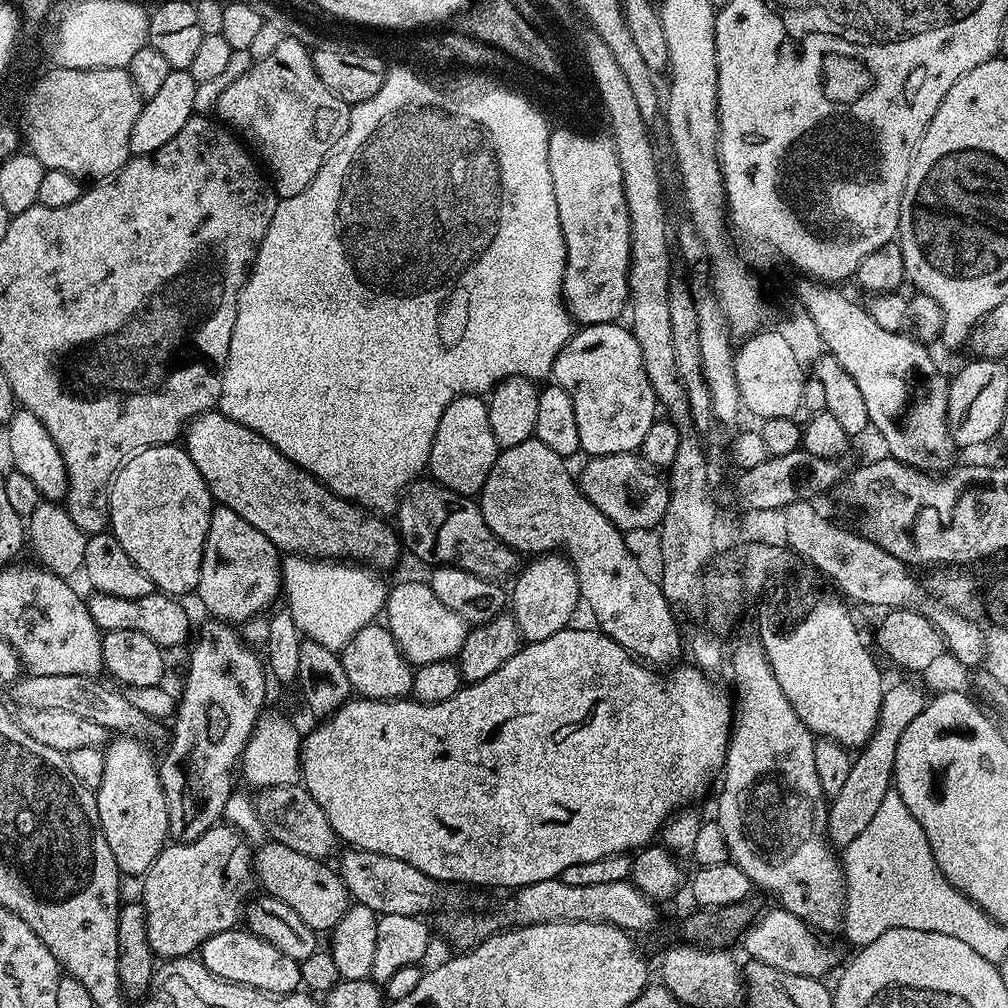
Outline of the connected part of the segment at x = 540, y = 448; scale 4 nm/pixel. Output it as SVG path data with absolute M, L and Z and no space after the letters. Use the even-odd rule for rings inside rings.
M533 438L526 442L518 442L518 446L510 446L503 449L497 455L494 466L490 470L490 474L486 478L484 487L480 489L478 493L478 503L480 505L480 513L482 518L486 518L486 526L490 526L490 530L494 530L494 534L502 541L506 542L506 546L510 546L516 553L524 554L524 552L532 552L530 554L543 554L543 553L555 553L557 550L562 550L563 555L568 557L576 568L577 578L580 581L580 594L583 603L588 603L588 608L592 611L592 616L595 627L599 631L604 632L610 638L614 638L614 642L618 642L623 646L625 650L631 652L638 660L647 662L652 666L672 666L677 663L676 660L680 656L680 628L676 625L676 616L674 613L673 605L669 604L668 599L665 598L664 592L660 589L659 583L655 579L651 580L648 577L648 572L642 565L636 561L634 553L628 549L628 544L624 541L625 533L621 529L617 528L614 521L610 518L606 518L606 514L602 514L602 510L598 510L598 506L594 506L585 498L583 492L580 491L579 483L568 473L565 457L559 456L550 450L549 446L546 446L538 440Z

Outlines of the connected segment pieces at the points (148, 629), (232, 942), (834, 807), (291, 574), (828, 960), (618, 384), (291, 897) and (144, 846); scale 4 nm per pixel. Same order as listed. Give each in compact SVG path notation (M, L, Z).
M154 590L142 598L114 598L98 591L93 591L91 595L92 597L89 595L86 600L90 618L94 618L101 633L110 630L138 630L138 634L146 634L146 638L150 638L159 648L165 650L189 643L190 633L193 631L192 620L188 617L187 610L180 605L183 603L179 599L159 590Z
M239 927L206 938L204 945L198 949L198 959L206 966L206 970L210 970L210 974L218 978L263 992L273 992L276 996L285 996L287 992L297 991L301 987L299 960L282 954L278 946Z
M902 680L894 685L892 683L885 689L882 706L879 707L878 726L874 734L859 749L853 759L849 777L845 785L833 796L828 807L828 834L833 847L844 849L862 834L867 823L874 818L879 803L892 788L892 772L894 758L897 756L898 742L905 733L906 726L922 712L928 701L928 694L923 688L912 680Z
M288 554L280 565L283 599L288 599L286 610L297 622L304 620L321 620L328 628L348 628L352 632L362 630L385 611L388 602L389 585L384 584L383 575L377 574L371 567L360 562L341 562L327 558L313 558Z
M772 906L765 916L757 915L752 923L744 929L742 941L751 959L766 962L766 966L774 966L774 970L786 970L786 974L795 976L827 977L836 956L821 933L810 927L802 918L790 914L779 906Z
M623 323L585 324L573 331L572 337L562 346L558 358L554 358L551 379L560 385L566 394L570 394L570 402L574 402L574 418L578 421L579 451L585 457L611 456L623 457L624 452L635 453L646 438L646 430L658 419L658 401L650 386L650 378L646 378L646 366L642 362L642 350L634 338L631 327Z
M275 842L261 843L254 852L254 871L259 887L267 895L286 902L286 906L290 906L290 910L294 910L294 914L298 914L298 918L302 918L302 922L306 922L306 926L310 926L317 934L331 933L335 924L350 907L348 888L342 882L339 871L335 867L327 868L328 866L325 861L298 854L298 850L290 850L290 846L282 846Z
M117 735L109 739L103 749L102 782L94 790L106 846L110 846L110 854L114 854L114 862L125 877L143 878L170 840L166 794L162 790L157 757L152 757L151 751L145 741L134 736Z

